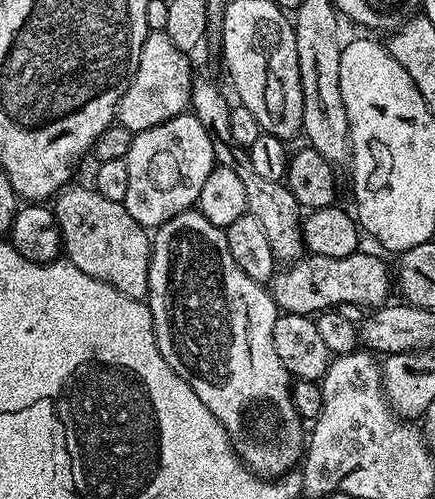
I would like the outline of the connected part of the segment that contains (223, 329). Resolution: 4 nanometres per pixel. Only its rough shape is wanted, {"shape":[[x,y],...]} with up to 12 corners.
{"shape":[[199,211],[152,233],[159,354],[264,480],[307,428],[279,309]]}

